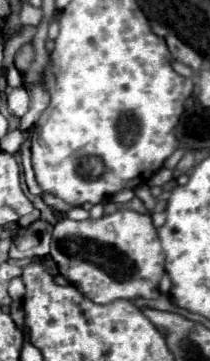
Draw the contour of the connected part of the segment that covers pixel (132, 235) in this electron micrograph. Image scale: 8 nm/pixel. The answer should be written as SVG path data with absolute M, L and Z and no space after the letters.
M115 211L111 215L103 215L101 219L87 219L87 221L73 221L69 217L59 217L59 221L53 227L49 257L57 263L59 273L93 303L107 305L117 299L129 299L129 301L137 297L157 299L161 295L159 281L165 273L165 253L161 249L157 229L153 227L149 213Z

